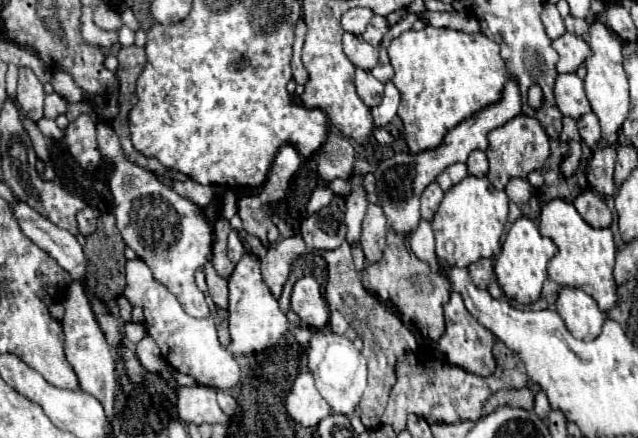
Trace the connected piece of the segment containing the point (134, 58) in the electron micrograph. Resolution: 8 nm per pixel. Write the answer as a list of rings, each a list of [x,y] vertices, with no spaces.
[[[126,46],[126,48],[120,48],[118,52],[118,82],[120,82],[120,98],[118,98],[118,116],[112,120],[112,128],[114,132],[118,134],[120,138],[120,144],[122,144],[122,150],[124,154],[128,156],[130,162],[142,166],[142,168],[148,168],[148,170],[154,170],[158,174],[166,174],[170,176],[172,180],[186,180],[188,176],[182,174],[182,172],[172,172],[172,170],[166,170],[160,162],[156,162],[154,158],[146,158],[142,152],[134,150],[132,142],[130,142],[130,130],[128,130],[128,114],[130,110],[136,106],[136,78],[138,74],[142,72],[144,64],[146,64],[146,54],[144,54],[144,48],[138,48],[138,46]]]

